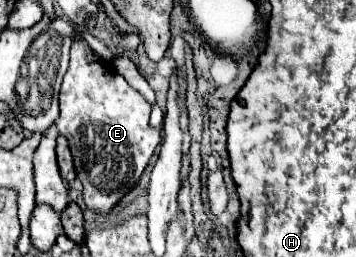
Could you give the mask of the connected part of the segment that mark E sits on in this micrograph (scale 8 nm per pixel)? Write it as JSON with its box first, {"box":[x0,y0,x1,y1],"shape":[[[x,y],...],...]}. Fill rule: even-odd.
{"box":[56,41,160,213],"shape":[[[80,41],[72,45],[70,51],[70,67],[64,75],[64,83],[60,89],[60,117],[56,119],[56,127],[60,135],[68,139],[72,157],[74,157],[74,169],[76,177],[84,185],[84,203],[94,213],[108,213],[116,203],[130,193],[136,183],[140,181],[150,157],[154,155],[154,149],[160,143],[160,131],[156,131],[150,125],[150,103],[132,89],[124,77],[118,73],[112,73],[106,65],[90,63],[88,61],[88,43]]]}

